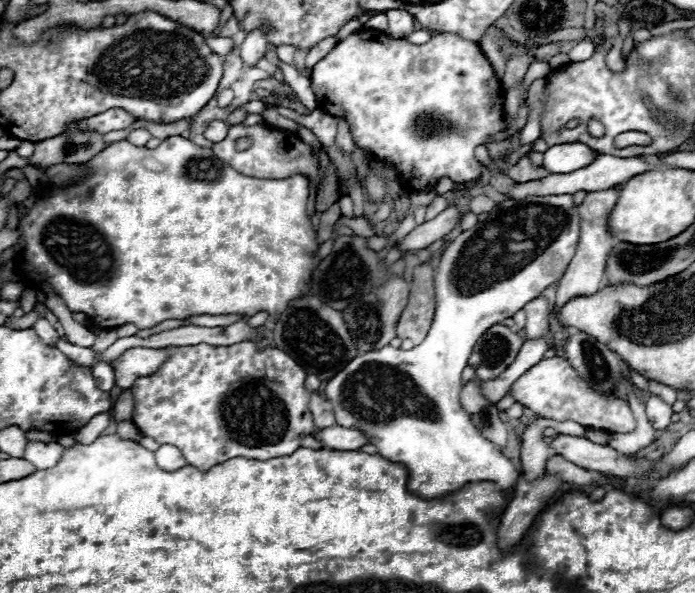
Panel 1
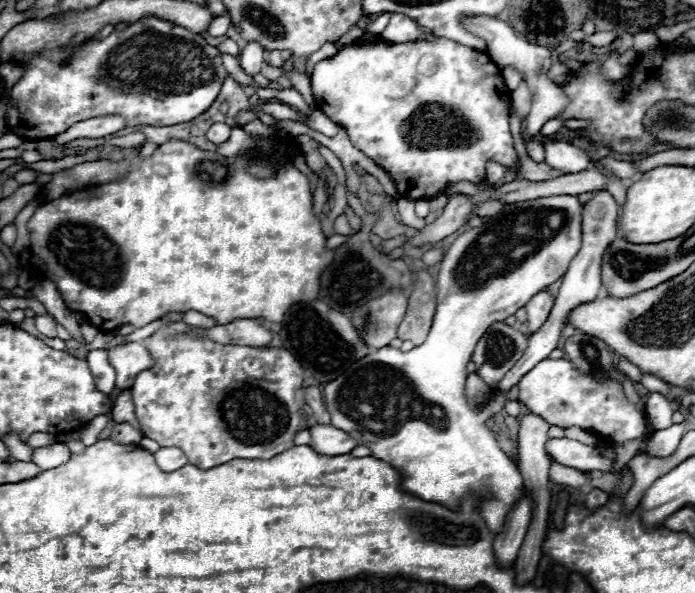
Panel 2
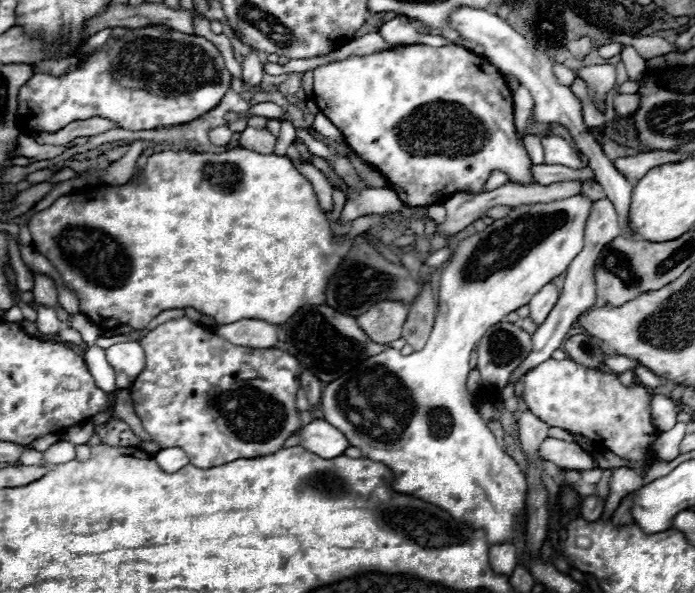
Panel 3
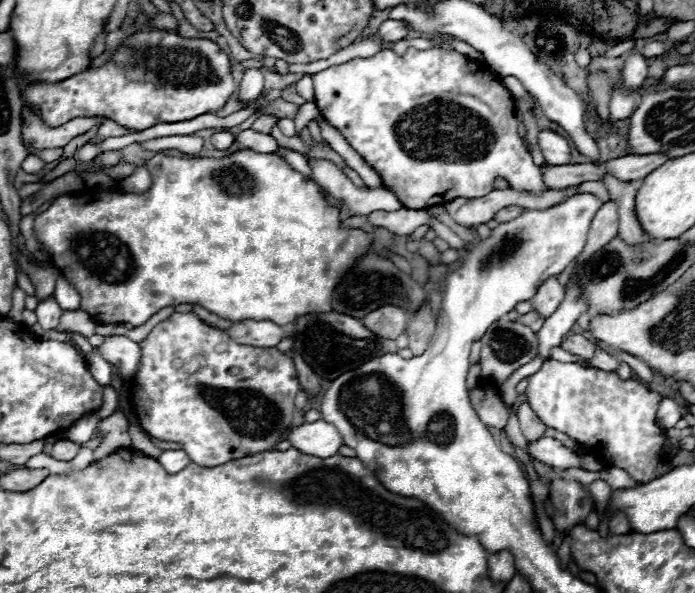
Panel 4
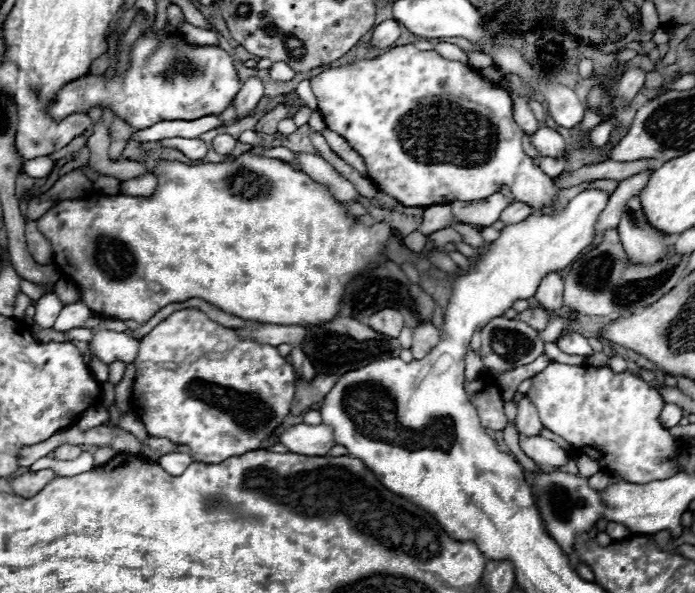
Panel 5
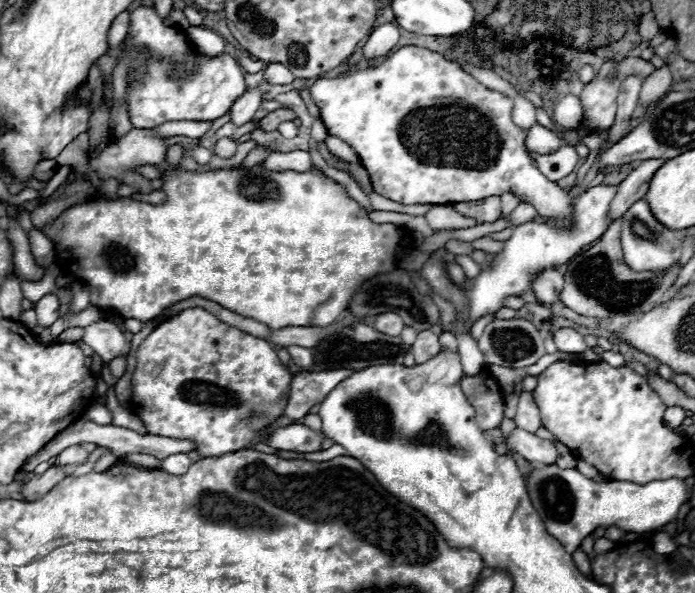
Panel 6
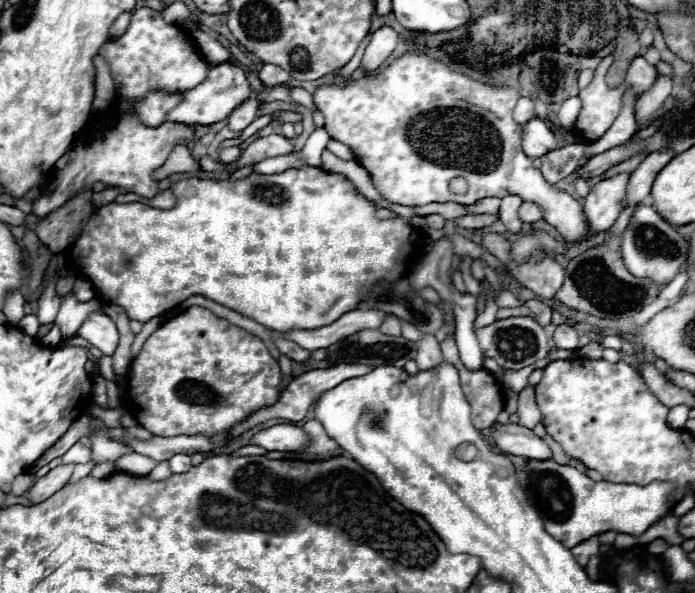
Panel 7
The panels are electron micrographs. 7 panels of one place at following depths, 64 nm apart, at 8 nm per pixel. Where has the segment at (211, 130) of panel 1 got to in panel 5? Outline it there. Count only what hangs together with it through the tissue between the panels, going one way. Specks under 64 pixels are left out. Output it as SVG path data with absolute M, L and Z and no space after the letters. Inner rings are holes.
M220 134L220 136L214 138L212 146L214 146L214 150L218 154L230 154L234 150L234 146L236 146L236 140L232 136L228 136L228 134Z

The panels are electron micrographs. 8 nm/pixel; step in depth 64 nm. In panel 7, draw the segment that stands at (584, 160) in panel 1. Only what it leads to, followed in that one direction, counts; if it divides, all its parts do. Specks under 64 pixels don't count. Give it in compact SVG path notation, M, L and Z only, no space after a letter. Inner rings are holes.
M532 118L522 128L522 150L530 158L542 158L544 154L556 150L556 140L552 130L540 120Z

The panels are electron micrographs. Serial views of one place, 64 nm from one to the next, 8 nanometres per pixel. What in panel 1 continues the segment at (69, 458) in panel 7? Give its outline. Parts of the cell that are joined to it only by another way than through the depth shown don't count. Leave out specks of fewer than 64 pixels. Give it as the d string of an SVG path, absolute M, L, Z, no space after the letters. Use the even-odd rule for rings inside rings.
M28 442L26 452L24 452L24 460L32 462L38 470L48 470L60 462L62 454L64 454L64 448L56 442L50 442L50 444Z

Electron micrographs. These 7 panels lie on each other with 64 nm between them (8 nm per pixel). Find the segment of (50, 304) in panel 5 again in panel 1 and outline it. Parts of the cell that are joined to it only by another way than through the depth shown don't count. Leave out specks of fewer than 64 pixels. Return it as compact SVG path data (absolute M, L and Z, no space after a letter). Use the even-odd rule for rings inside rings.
M38 318L36 324L34 324L34 330L36 330L38 336L42 338L42 342L46 342L48 346L54 346L54 344L56 344L58 334L56 334L56 330L52 328L52 324L50 324L46 318Z

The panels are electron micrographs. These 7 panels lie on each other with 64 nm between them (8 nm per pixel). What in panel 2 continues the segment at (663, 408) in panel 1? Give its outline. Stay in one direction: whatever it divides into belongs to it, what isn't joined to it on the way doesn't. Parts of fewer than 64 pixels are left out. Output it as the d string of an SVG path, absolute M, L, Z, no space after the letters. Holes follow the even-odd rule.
M652 392L646 400L646 416L648 416L648 422L652 426L652 430L664 430L664 428L670 428L674 422L672 422L672 414L674 414L676 406L672 402L668 402L662 394L658 392Z

